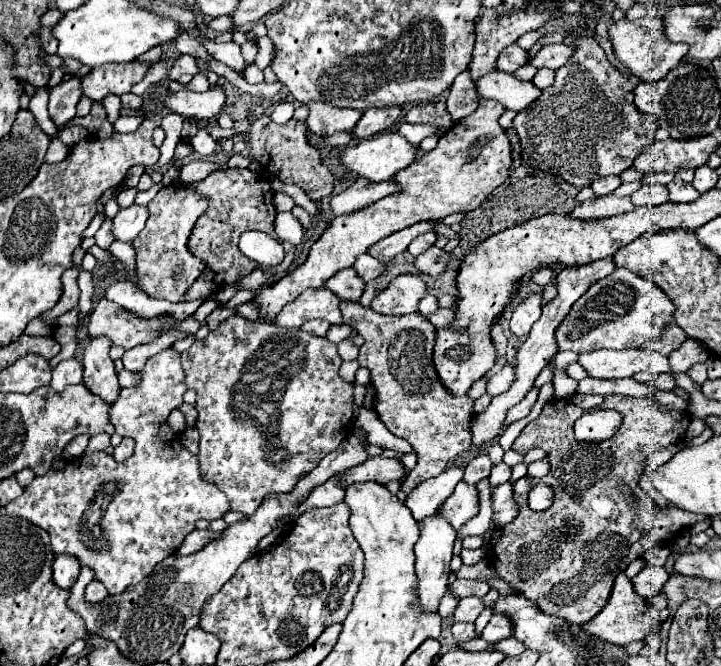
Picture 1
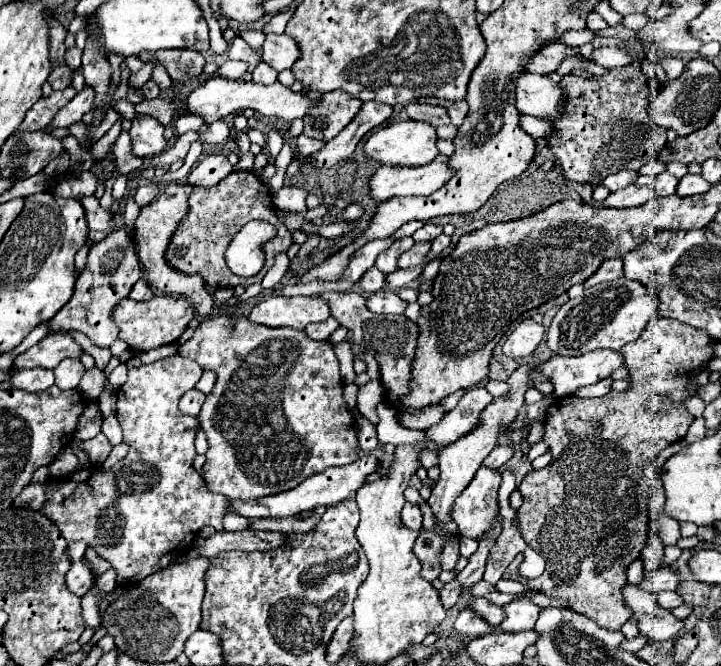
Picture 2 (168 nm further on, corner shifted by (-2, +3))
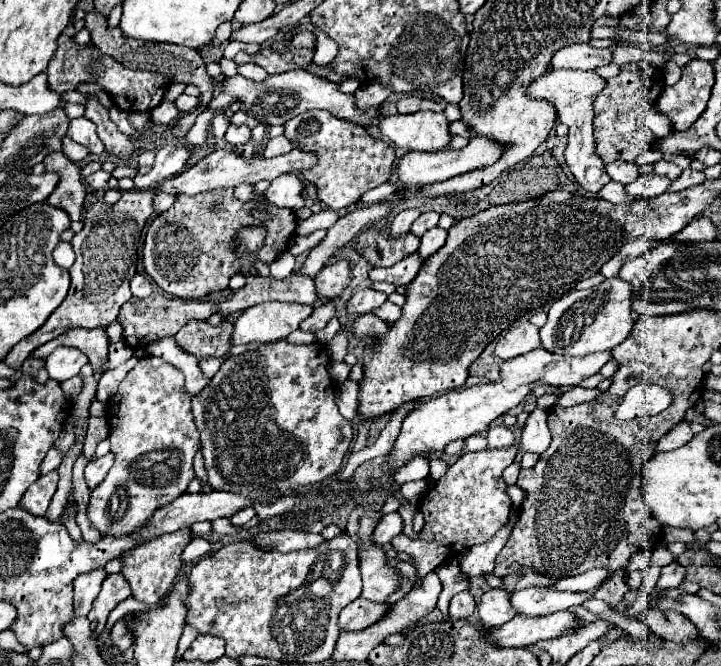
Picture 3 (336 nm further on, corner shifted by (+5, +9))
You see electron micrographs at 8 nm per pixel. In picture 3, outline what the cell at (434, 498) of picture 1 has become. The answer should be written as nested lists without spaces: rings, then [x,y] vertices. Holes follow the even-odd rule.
[[[389,513],[379,519],[379,523],[373,529],[373,543],[375,545],[385,545],[393,537],[397,537],[403,531],[403,519],[399,513]]]

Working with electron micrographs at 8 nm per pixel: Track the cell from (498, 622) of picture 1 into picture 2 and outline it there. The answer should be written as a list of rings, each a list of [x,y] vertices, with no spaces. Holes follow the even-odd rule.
[[[520,599],[520,601],[502,605],[502,611],[506,617],[500,623],[500,629],[506,633],[520,633],[520,631],[532,629],[532,625],[536,623],[536,617],[540,613],[540,607],[528,599]]]

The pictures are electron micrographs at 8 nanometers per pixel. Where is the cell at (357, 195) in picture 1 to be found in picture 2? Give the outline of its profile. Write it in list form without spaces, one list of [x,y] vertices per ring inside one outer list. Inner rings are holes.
[[[436,159],[416,169],[380,167],[370,179],[370,197],[384,201],[396,195],[430,195],[440,189],[452,175],[446,163]]]

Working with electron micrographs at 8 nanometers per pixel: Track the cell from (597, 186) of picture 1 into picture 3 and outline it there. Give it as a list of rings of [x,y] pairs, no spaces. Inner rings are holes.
[[[613,161],[611,165],[607,165],[607,173],[613,181],[617,183],[631,183],[639,177],[639,167],[637,163],[627,163],[627,161]]]

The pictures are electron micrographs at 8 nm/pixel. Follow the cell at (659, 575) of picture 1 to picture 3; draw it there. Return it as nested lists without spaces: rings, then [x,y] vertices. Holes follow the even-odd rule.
[[[677,561],[665,565],[661,569],[661,577],[657,581],[657,589],[671,589],[671,587],[679,587],[685,579],[685,567],[681,567]]]

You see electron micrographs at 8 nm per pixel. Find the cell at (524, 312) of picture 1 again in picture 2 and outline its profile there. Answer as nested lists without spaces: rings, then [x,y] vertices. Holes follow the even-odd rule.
[[[524,319],[508,335],[502,351],[508,357],[516,357],[516,359],[526,357],[538,347],[538,343],[542,341],[542,335],[544,335],[544,327],[540,323],[536,323],[534,319]]]

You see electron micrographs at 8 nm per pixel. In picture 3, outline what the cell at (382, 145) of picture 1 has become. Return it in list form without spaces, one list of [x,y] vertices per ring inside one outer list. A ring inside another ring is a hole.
[[[433,111],[383,117],[379,131],[395,143],[397,149],[405,151],[439,151],[451,141],[447,117]]]

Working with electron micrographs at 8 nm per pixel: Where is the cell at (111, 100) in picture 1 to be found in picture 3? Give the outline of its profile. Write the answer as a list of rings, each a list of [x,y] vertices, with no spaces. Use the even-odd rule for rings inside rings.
[[[101,169],[87,177],[86,181],[89,186],[93,188],[93,190],[98,191],[104,190],[104,188],[107,187],[107,182],[109,179],[110,177],[106,177],[106,172]]]

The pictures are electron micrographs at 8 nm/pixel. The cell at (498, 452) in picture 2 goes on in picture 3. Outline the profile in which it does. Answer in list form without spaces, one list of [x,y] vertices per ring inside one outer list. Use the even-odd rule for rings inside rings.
[[[493,425],[487,431],[487,441],[489,449],[501,449],[501,447],[511,447],[515,443],[515,435],[509,427],[505,425]]]

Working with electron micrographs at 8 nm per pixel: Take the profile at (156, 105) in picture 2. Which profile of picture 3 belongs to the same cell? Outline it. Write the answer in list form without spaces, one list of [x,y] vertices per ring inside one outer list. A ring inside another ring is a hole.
[[[183,93],[175,103],[177,103],[177,109],[179,109],[181,113],[191,113],[193,109],[197,109],[199,99],[197,99],[197,97],[189,97],[189,95]]]

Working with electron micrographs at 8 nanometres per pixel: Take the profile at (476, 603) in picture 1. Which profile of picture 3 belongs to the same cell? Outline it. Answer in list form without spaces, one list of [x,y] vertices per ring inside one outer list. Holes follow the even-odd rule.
[[[495,589],[483,593],[481,603],[479,603],[479,615],[485,627],[499,627],[517,615],[517,611],[511,607],[509,597],[511,593],[495,591]]]

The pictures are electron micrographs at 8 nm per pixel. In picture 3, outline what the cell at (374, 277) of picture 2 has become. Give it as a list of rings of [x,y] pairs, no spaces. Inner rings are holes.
[[[413,253],[405,259],[401,259],[399,263],[395,263],[393,267],[387,269],[371,269],[369,279],[371,281],[389,281],[393,285],[407,285],[415,279],[415,275],[419,273],[423,265],[423,259],[419,257],[419,253]]]

